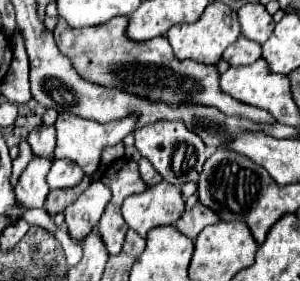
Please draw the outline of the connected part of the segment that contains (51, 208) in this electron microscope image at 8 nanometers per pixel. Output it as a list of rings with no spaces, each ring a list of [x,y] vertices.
[[[86,175],[78,187],[50,191],[50,193],[48,193],[48,199],[46,199],[46,205],[44,205],[46,213],[48,213],[50,217],[54,217],[54,215],[62,213],[70,203],[74,203],[74,201],[80,197],[80,193],[82,193],[88,185],[90,185],[90,179],[88,179],[88,175]]]

